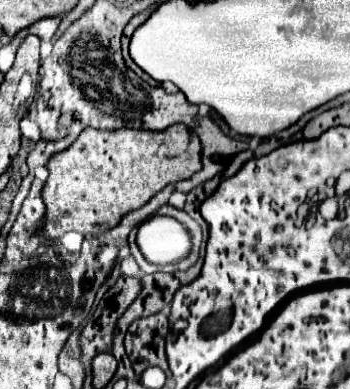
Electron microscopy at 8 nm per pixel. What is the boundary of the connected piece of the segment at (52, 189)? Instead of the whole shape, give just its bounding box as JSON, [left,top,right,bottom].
[43,124,203,240]

